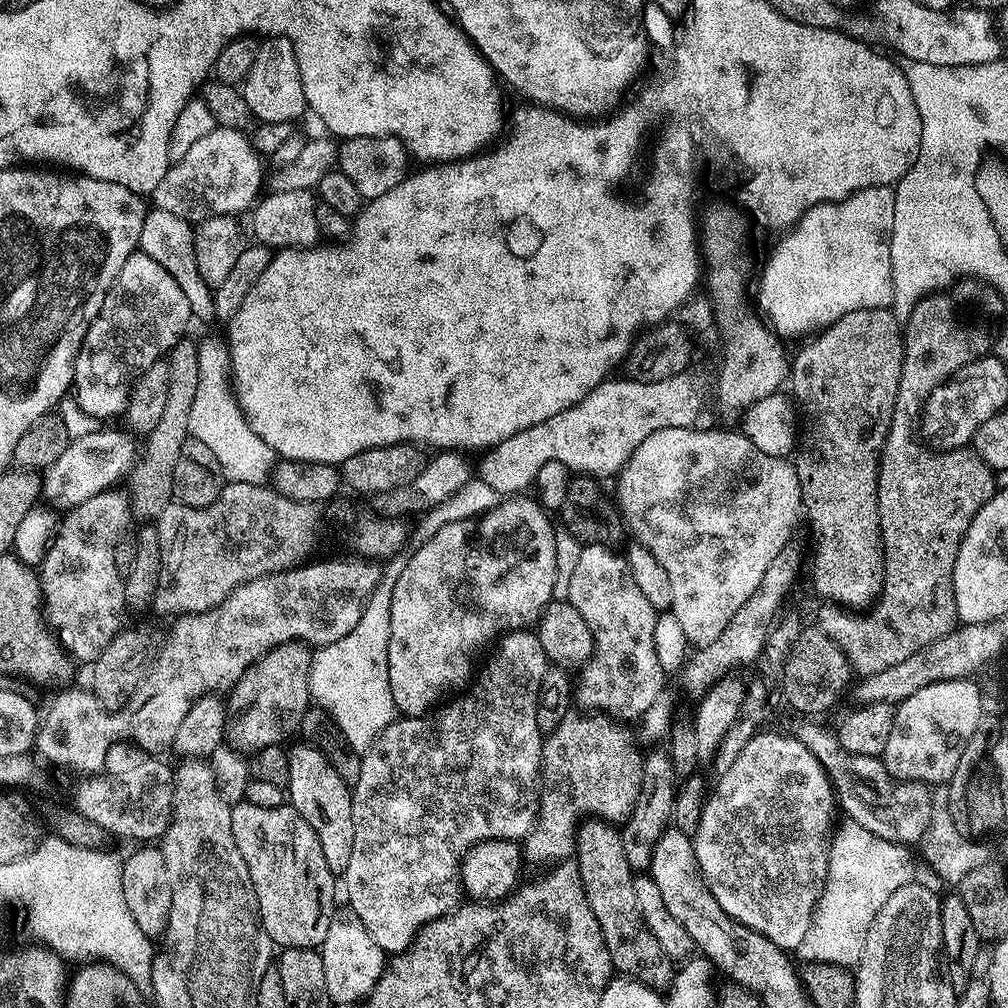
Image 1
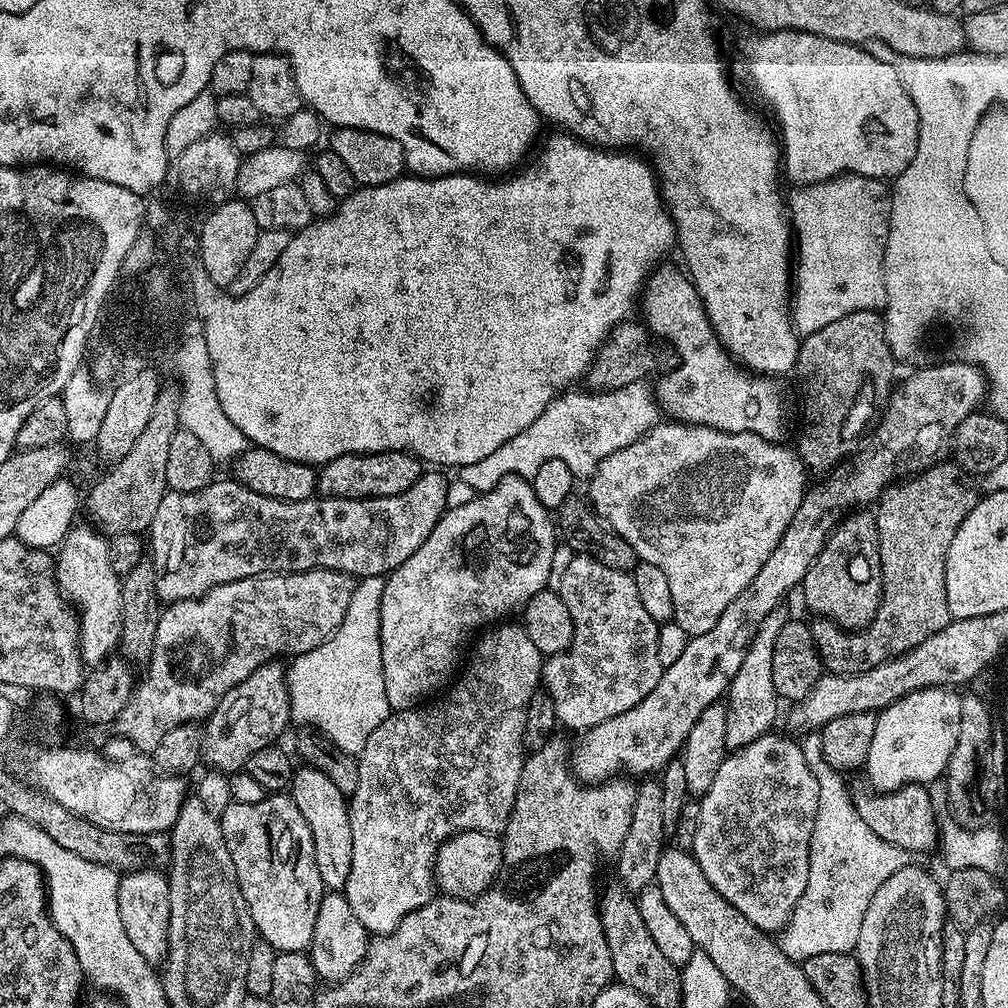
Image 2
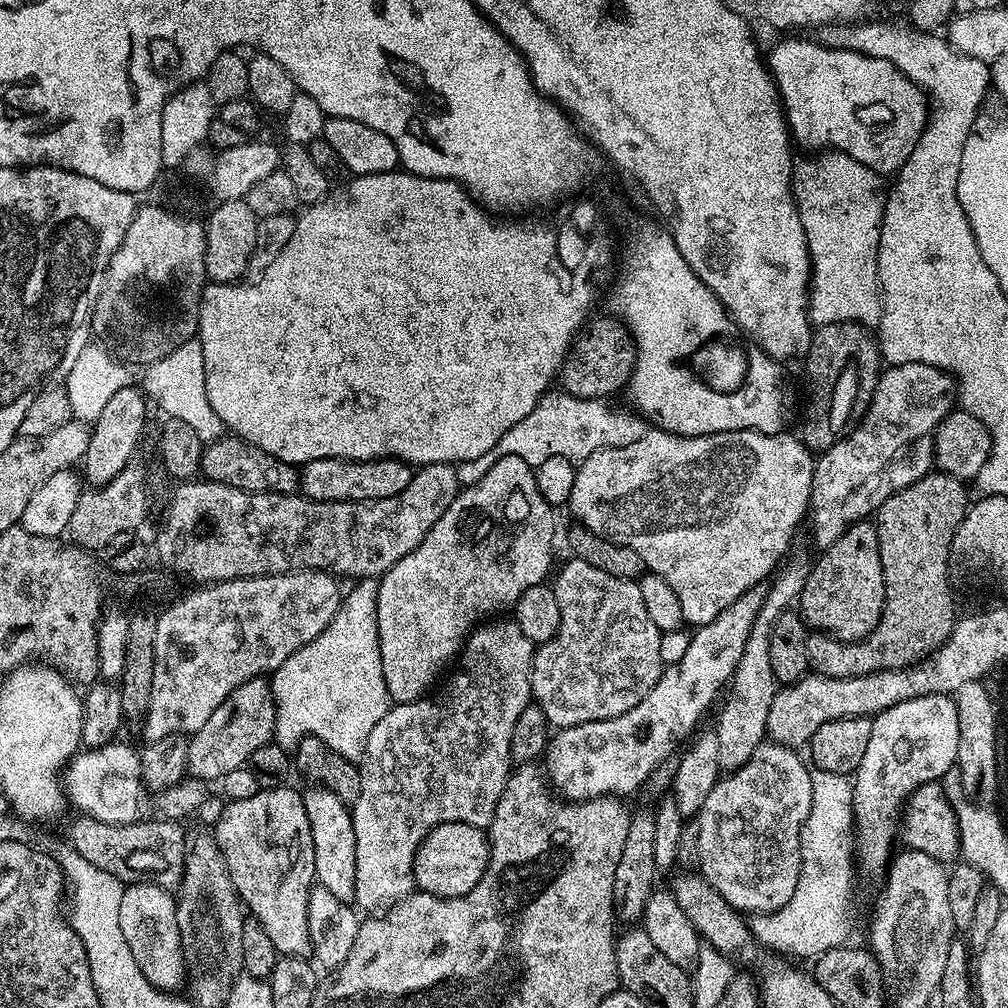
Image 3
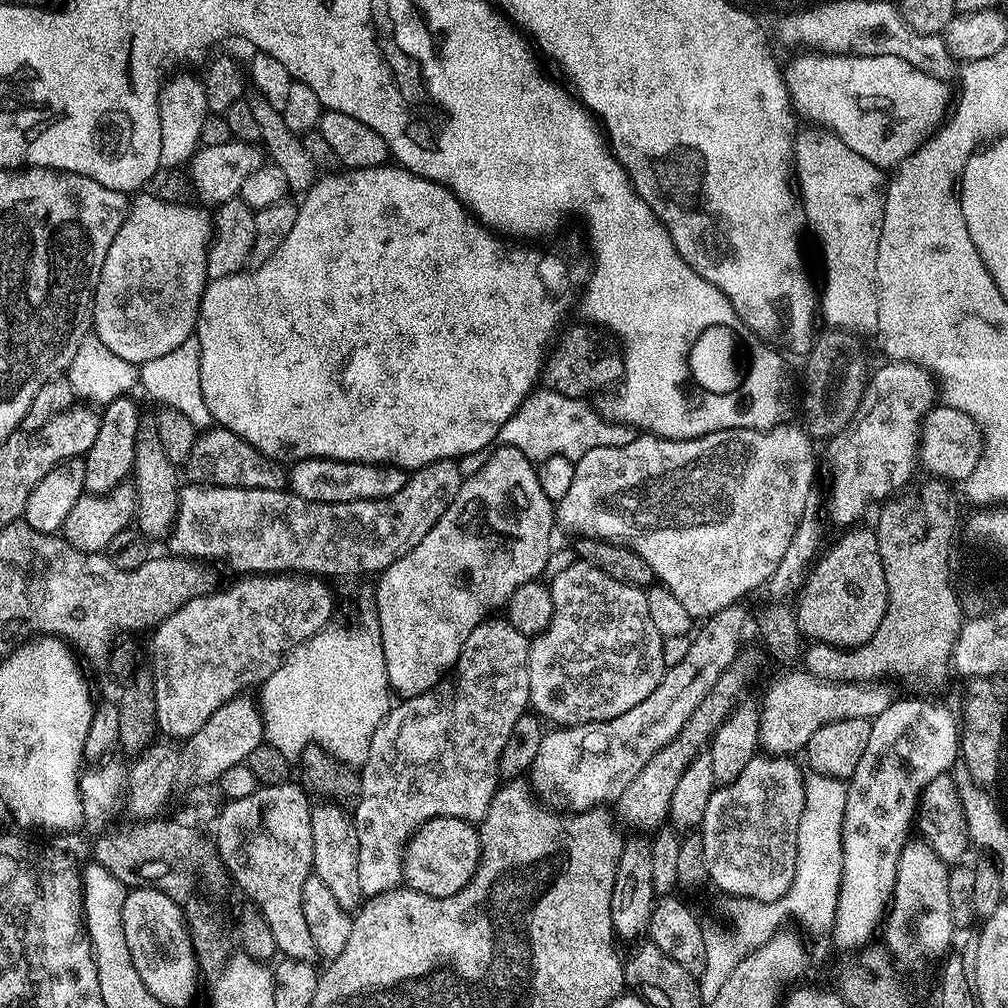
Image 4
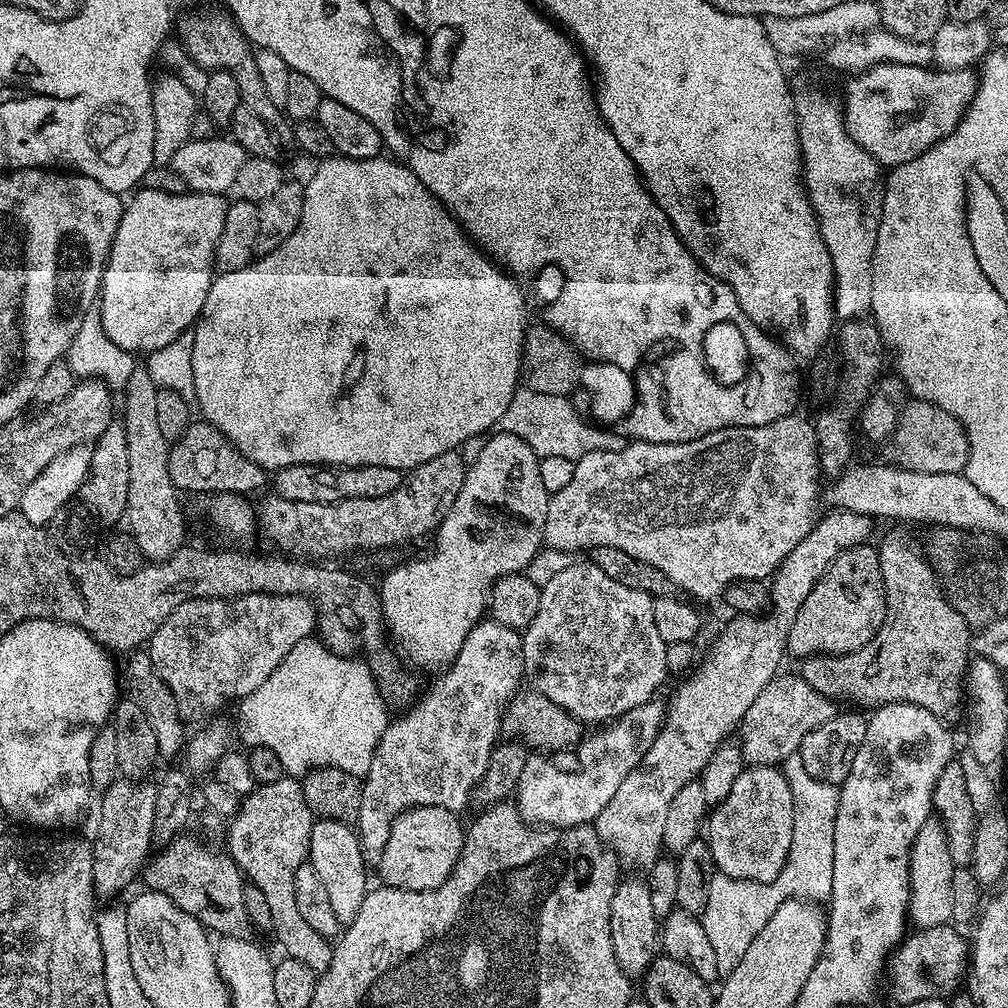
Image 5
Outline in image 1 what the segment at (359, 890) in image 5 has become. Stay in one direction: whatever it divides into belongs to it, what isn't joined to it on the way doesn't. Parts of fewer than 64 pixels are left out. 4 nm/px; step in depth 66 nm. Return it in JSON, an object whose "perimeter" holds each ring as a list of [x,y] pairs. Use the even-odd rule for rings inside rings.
{"perimeter":[[[300,742],[297,748],[289,747],[287,803],[314,830],[320,843],[322,858],[333,874],[342,874],[350,866],[350,854],[354,846],[354,822],[352,821],[352,793],[349,784],[328,764],[320,749]]]}

